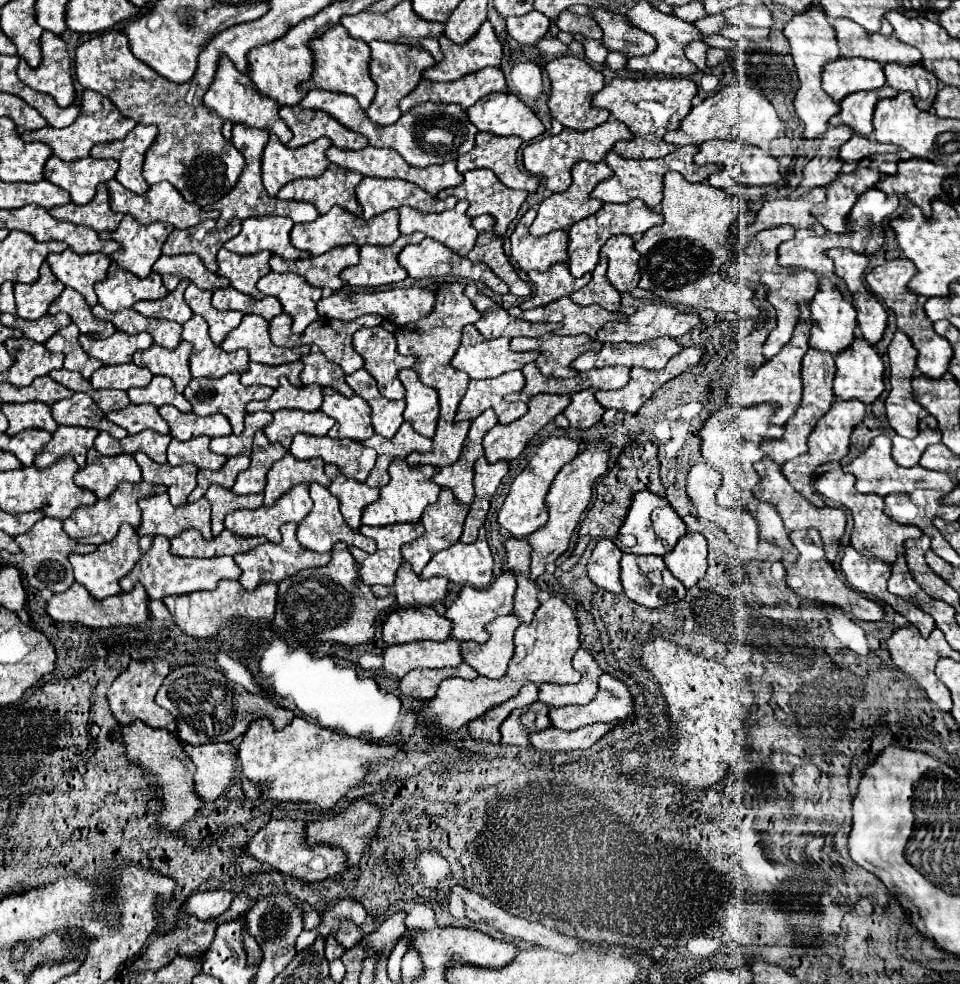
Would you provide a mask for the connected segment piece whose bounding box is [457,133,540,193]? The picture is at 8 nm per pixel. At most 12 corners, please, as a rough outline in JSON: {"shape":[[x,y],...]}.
{"shape":[[478,133],[457,158],[460,173],[490,169],[510,189],[536,193],[540,177],[518,169],[520,137]]}

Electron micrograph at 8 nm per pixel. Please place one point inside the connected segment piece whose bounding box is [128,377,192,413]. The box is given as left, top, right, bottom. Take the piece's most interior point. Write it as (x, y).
(161, 391)

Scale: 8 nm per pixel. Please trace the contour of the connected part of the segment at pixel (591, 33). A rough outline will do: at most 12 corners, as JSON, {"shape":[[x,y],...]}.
{"shape":[[560,13],[560,31],[582,33],[588,39],[600,39],[598,23],[588,15]]}

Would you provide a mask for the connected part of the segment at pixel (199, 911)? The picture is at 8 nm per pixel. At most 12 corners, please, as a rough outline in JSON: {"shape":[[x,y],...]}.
{"shape":[[198,891],[186,911],[206,921],[230,909],[234,893]]}

